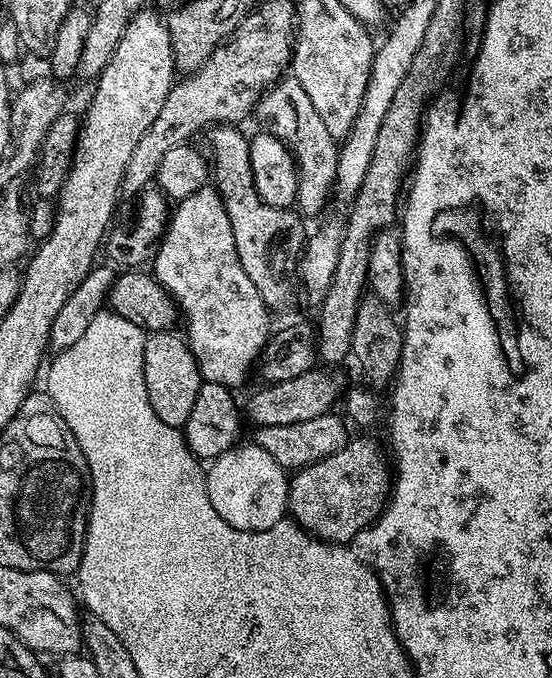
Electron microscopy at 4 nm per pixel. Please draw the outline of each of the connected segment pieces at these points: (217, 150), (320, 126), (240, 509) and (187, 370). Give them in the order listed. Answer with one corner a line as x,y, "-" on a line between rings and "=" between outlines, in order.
219,123
207,133
208,140
212,143
210,164
214,169
214,187
226,206
242,270
246,270
250,282
258,286
258,294
265,304
284,304
288,300
288,275
295,264
297,267
297,257
303,253
306,231
304,232
303,222
299,220
301,217
295,211
275,208
260,200
258,190
252,181
246,136
244,140
238,129
240,128
235,123
=
291,74
285,75
263,93
254,112
264,120
272,120
270,125
272,135
279,138
296,159
295,207
301,213
309,212
312,216
318,215
327,204
330,204
340,150
330,130
326,130
322,118
318,118
318,110
314,110
306,90
302,90
302,82
298,82
=
255,442
243,444
224,451
209,463
205,473
207,497
228,525
243,532
262,533
287,515
289,477
281,464
=
164,329
149,333
143,344
143,381
146,382
147,400
155,416
171,428
181,429
190,412
198,390
204,383
197,360
188,348
187,341
175,331

